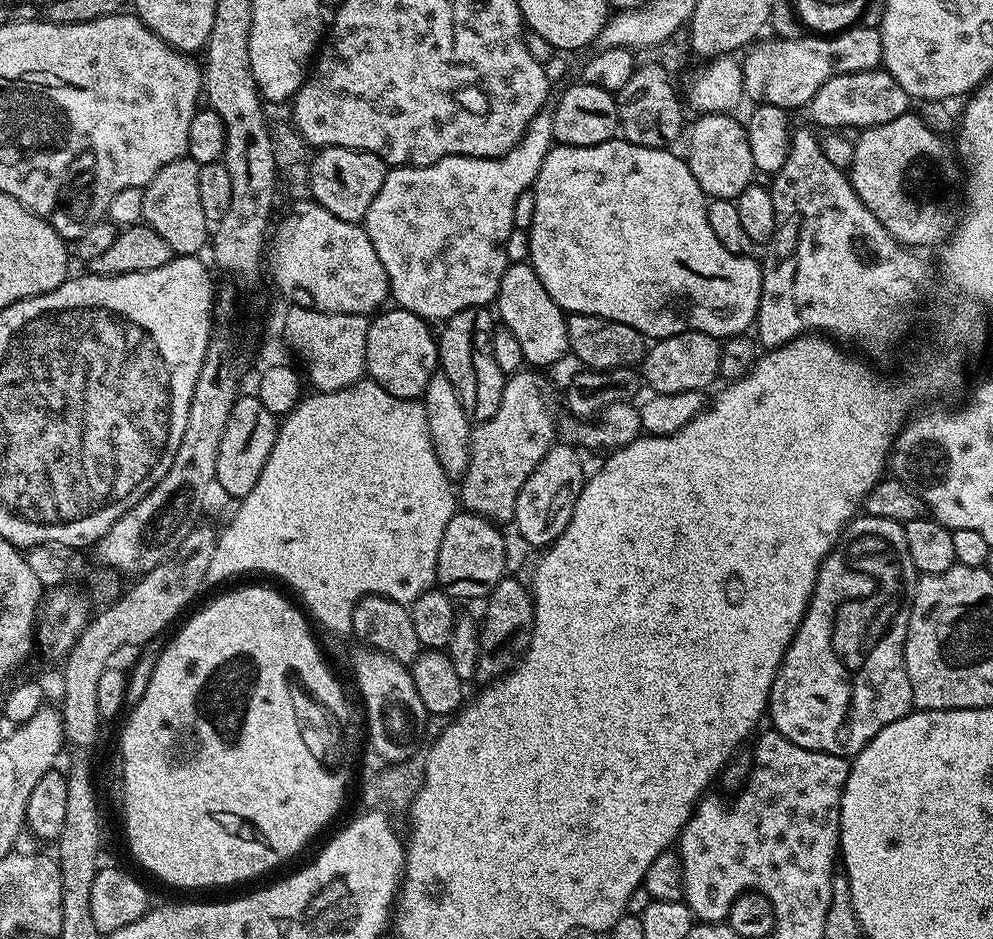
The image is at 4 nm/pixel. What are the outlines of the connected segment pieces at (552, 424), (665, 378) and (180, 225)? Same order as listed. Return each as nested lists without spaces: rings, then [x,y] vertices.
[[[536,370],[511,373],[494,418],[475,425],[472,430],[470,466],[466,466],[464,479],[459,481],[458,500],[467,511],[477,512],[500,526],[507,520],[515,521],[518,490],[522,490],[526,478],[534,474],[534,466],[546,458],[558,440],[556,420],[540,389],[540,376]]]
[[[683,332],[667,336],[655,343],[645,351],[642,361],[642,380],[645,385],[652,387],[653,393],[678,394],[679,392],[698,392],[708,390],[712,383],[717,383],[720,374],[720,346],[721,341],[710,334],[701,332]]]
[[[185,154],[166,162],[154,178],[142,189],[140,212],[143,223],[154,230],[170,245],[170,250],[178,256],[195,256],[205,251],[210,240],[210,223],[202,210],[198,176],[200,163]]]

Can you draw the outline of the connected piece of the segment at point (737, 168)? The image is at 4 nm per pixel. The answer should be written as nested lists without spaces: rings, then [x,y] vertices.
[[[727,112],[697,115],[697,120],[693,124],[691,121],[687,133],[688,168],[694,178],[698,178],[698,186],[702,186],[704,195],[714,200],[735,200],[742,194],[742,190],[746,190],[748,184],[753,183],[757,175],[754,154],[750,154],[748,129],[734,117],[736,116]]]

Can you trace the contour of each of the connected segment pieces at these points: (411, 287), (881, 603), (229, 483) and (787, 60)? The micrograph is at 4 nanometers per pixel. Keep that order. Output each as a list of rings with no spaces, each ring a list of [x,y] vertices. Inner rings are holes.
[[[545,110],[540,112],[530,122],[528,129],[524,131],[524,136],[515,146],[506,154],[501,156],[444,156],[438,162],[433,164],[424,164],[421,168],[411,166],[396,166],[388,173],[388,177],[382,182],[382,190],[370,202],[370,210],[364,215],[362,225],[366,234],[373,243],[374,250],[377,251],[378,259],[388,275],[388,290],[391,299],[397,305],[414,314],[418,314],[429,322],[443,322],[449,316],[458,314],[467,308],[482,308],[491,305],[496,299],[496,291],[502,282],[504,269],[508,267],[508,255],[504,249],[506,238],[510,238],[512,233],[512,223],[514,222],[514,202],[522,193],[529,191],[536,183],[536,175],[546,158],[546,154],[554,147],[552,139],[552,114],[551,111]]]
[[[860,514],[844,527],[844,531],[833,543],[831,554],[825,558],[818,570],[818,578],[812,591],[812,597],[808,599],[808,609],[804,611],[804,617],[790,642],[790,646],[784,651],[784,661],[780,663],[780,669],[772,683],[772,689],[768,695],[766,716],[767,719],[772,719],[771,727],[775,731],[781,732],[787,740],[794,742],[794,746],[802,746],[806,750],[814,750],[815,752],[854,758],[883,728],[890,726],[890,722],[898,722],[898,718],[907,716],[909,712],[913,711],[910,678],[906,674],[906,666],[904,665],[904,643],[910,622],[912,596],[916,593],[917,579],[916,568],[910,562],[910,550],[906,550],[906,534],[903,524],[894,522],[890,518]]]
[[[254,394],[237,395],[230,410],[230,418],[226,422],[226,430],[222,430],[222,443],[218,445],[218,466],[215,483],[228,496],[242,498],[254,490],[258,477],[262,474],[262,466],[266,466],[266,458],[270,458],[270,450],[274,450],[278,417]]]
[[[853,26],[835,34],[803,34],[769,39],[753,43],[747,53],[749,56],[742,60],[744,91],[749,97],[753,96],[753,101],[773,104],[785,110],[803,109],[823,84],[838,74],[865,72],[880,68],[882,64],[879,28]]]

